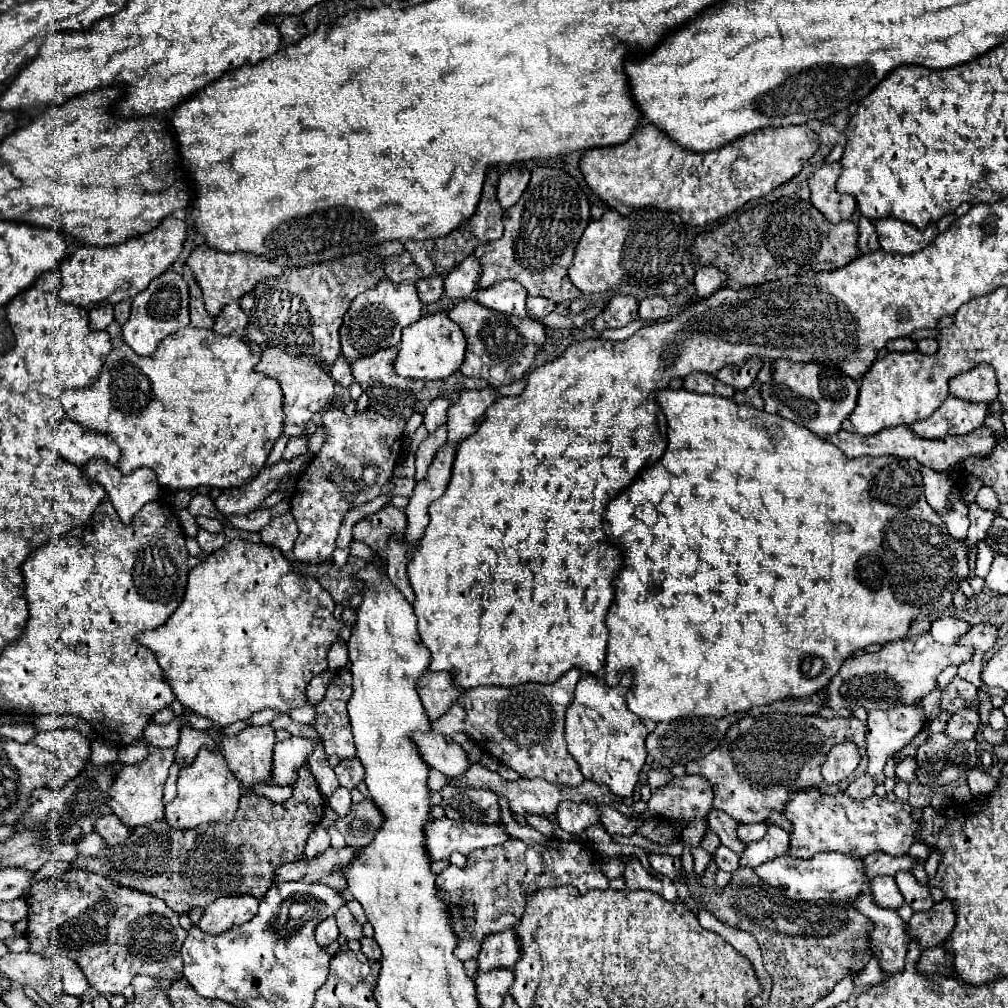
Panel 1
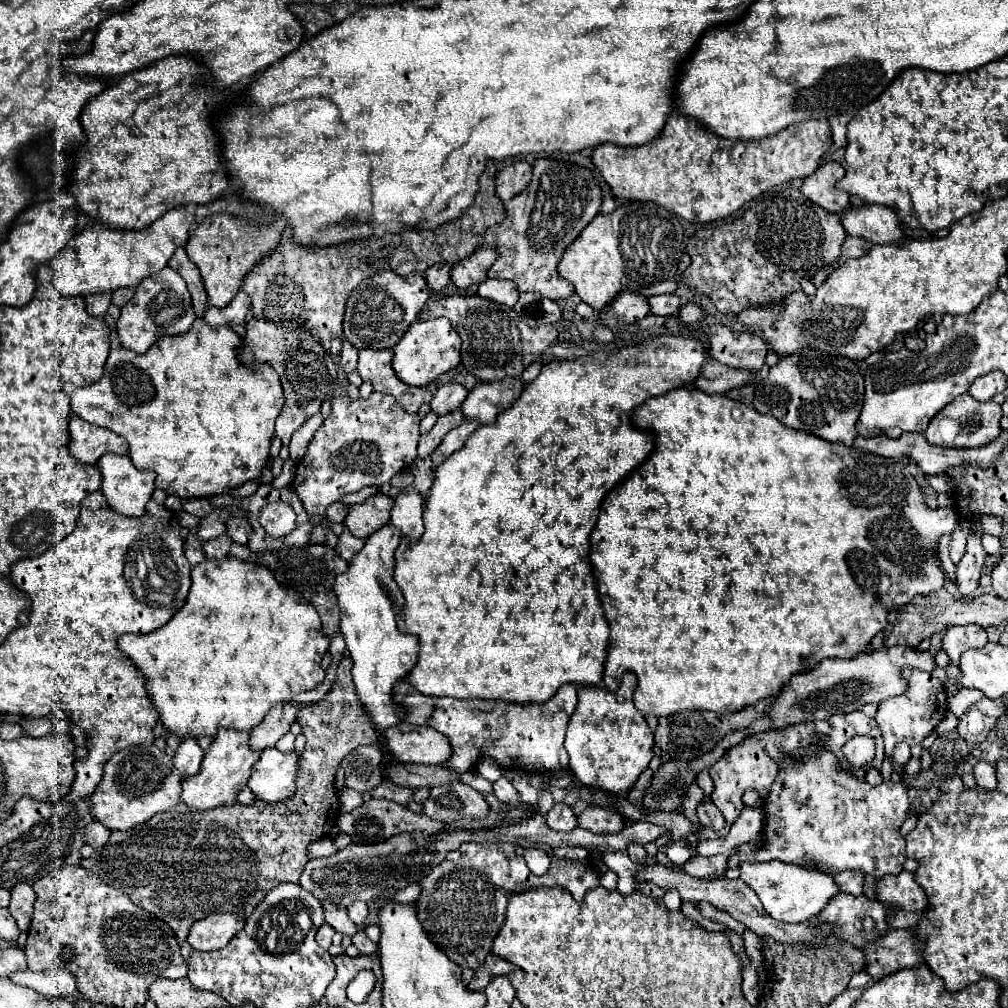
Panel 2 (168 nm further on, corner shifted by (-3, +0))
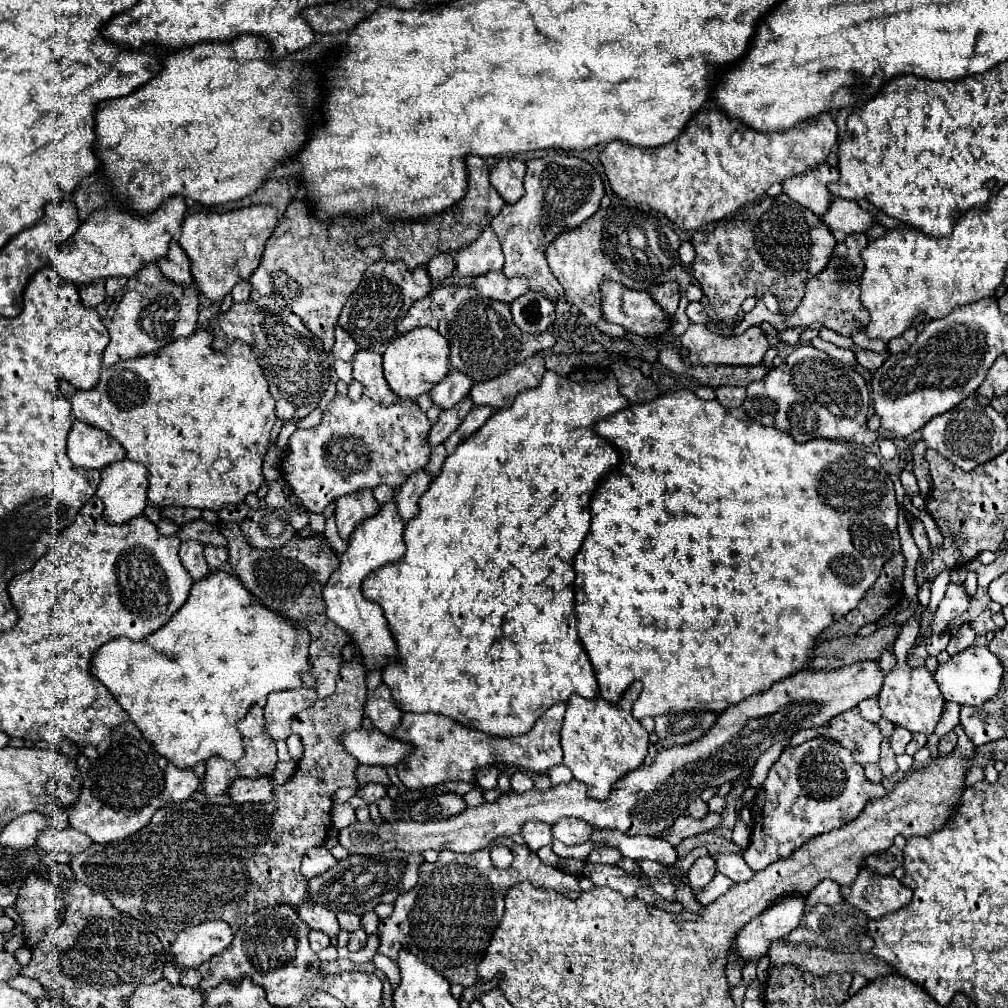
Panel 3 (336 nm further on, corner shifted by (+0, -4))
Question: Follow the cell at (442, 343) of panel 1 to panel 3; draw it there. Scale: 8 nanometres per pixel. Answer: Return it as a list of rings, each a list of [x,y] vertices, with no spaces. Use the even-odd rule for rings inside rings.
[[[412,329],[408,335],[392,341],[384,351],[384,379],[400,399],[416,399],[418,395],[428,393],[444,379],[448,369],[448,341],[432,329]]]

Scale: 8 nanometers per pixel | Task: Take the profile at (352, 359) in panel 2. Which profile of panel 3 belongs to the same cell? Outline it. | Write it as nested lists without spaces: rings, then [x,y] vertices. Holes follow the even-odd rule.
[[[336,325],[336,343],[332,347],[334,357],[344,359],[344,361],[352,361],[356,349],[358,349],[358,345],[354,343],[354,339],[340,325]]]

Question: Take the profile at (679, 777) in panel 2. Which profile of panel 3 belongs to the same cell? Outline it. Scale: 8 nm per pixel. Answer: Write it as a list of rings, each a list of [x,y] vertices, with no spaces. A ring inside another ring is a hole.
[[[876,661],[854,663],[852,667],[842,667],[840,671],[798,671],[796,675],[776,681],[766,693],[752,695],[744,703],[732,705],[726,711],[722,711],[718,721],[714,723],[714,727],[710,731],[706,731],[700,739],[696,739],[688,745],[668,747],[656,755],[652,765],[648,765],[648,767],[642,765],[642,767],[630,771],[628,775],[624,775],[612,787],[608,799],[604,799],[604,801],[590,799],[586,795],[586,787],[572,779],[570,783],[556,785],[548,791],[538,791],[538,789],[530,789],[526,793],[510,791],[510,793],[500,795],[498,801],[494,801],[494,803],[482,803],[478,807],[462,811],[460,815],[456,815],[452,819],[444,819],[444,821],[436,821],[436,823],[416,823],[412,819],[400,819],[396,823],[386,821],[384,825],[378,827],[372,821],[368,821],[368,823],[356,821],[340,831],[338,841],[352,855],[378,855],[380,851],[392,851],[392,849],[400,849],[400,851],[408,851],[408,853],[424,853],[428,849],[434,849],[434,851],[450,849],[454,853],[474,853],[474,851],[488,847],[496,837],[504,837],[504,835],[510,837],[510,835],[520,833],[520,827],[524,825],[524,821],[536,819],[536,821],[544,821],[544,823],[552,825],[552,823],[556,823],[556,819],[562,819],[562,817],[576,817],[576,819],[582,819],[582,821],[590,823],[592,827],[600,827],[600,829],[612,827],[624,835],[640,833],[640,835],[654,837],[654,835],[660,835],[664,829],[668,829],[680,815],[684,815],[688,803],[692,799],[696,799],[706,787],[720,787],[728,781],[740,779],[742,775],[752,771],[752,767],[756,765],[756,759],[770,745],[774,745],[786,737],[792,737],[796,731],[800,731],[804,727],[820,727],[820,725],[828,723],[832,717],[836,717],[838,713],[858,707],[858,703],[862,699],[876,697],[880,693],[882,681],[884,681],[884,675]]]

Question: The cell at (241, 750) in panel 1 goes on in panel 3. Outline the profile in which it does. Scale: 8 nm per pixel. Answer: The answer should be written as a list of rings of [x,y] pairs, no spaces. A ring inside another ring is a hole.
[[[304,685],[300,689],[278,691],[278,693],[268,695],[264,715],[266,715],[266,729],[274,737],[274,741],[286,739],[292,733],[290,731],[292,717],[296,713],[312,707],[316,699],[318,699],[316,691],[310,687],[304,687]]]

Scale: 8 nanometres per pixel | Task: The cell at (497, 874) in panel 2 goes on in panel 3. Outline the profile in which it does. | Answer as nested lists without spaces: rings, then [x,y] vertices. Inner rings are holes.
[[[506,839],[506,847],[514,855],[508,869],[492,867],[488,847],[480,849],[476,855],[442,851],[436,863],[422,863],[418,883],[410,891],[398,895],[390,917],[380,919],[378,953],[396,961],[398,951],[406,949],[444,975],[450,985],[470,987],[478,979],[476,967],[482,961],[488,941],[502,919],[504,895],[508,887],[520,881],[530,881],[534,885],[552,887],[568,899],[576,899],[580,895],[578,877],[564,875],[564,871],[544,865],[534,851],[524,849],[524,845],[518,845],[512,839]]]

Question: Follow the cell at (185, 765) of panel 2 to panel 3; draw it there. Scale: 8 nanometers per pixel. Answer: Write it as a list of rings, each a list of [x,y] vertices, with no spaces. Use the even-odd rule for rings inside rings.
[[[168,763],[164,771],[164,789],[160,793],[162,803],[182,803],[192,797],[196,787],[200,785],[198,777],[194,775],[192,769],[178,769]]]

